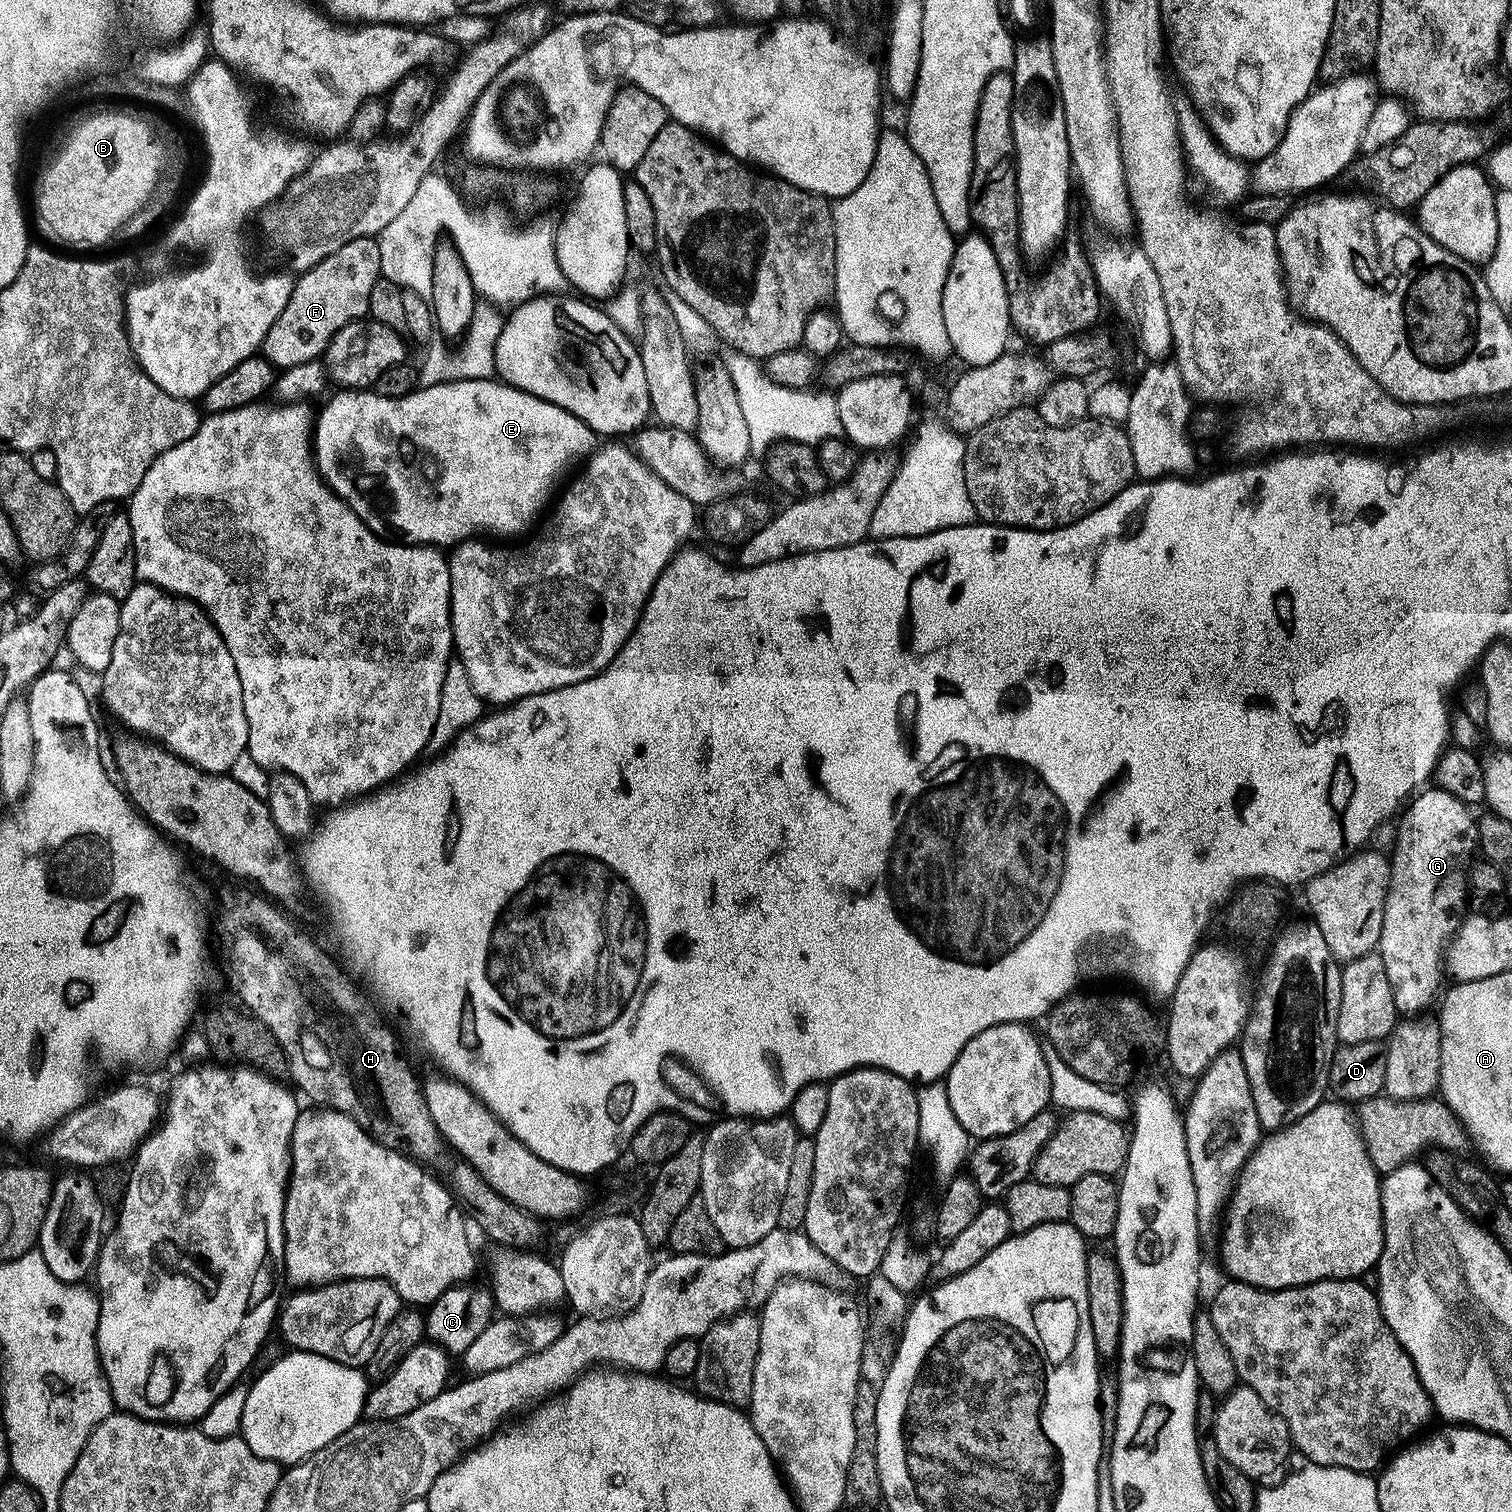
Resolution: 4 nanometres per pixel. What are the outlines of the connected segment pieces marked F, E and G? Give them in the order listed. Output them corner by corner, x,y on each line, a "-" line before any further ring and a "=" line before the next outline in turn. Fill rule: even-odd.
367,236
346,242
342,250
334,250
330,258
318,262
318,266
309,272
299,273
292,286
290,302
286,302
286,310
278,314
274,326
270,326
266,334
262,355
277,370
293,368
323,357
334,334
338,334
342,326
368,316
370,292
374,290
374,282
381,278
379,239
=
496,378
446,381
444,384
430,386
428,389
417,387
398,398
384,397
375,390
340,390
337,393
337,396
330,397
328,405
314,416
314,431
311,433
310,443
316,462
316,471
328,483
332,493
346,501
350,510
354,510
354,514
362,518
362,522
371,532
405,544
423,544
444,550
449,546
462,543
463,540
471,540
484,534
480,532
493,532
496,536
516,536
519,532
526,531
532,523
535,525
541,519
540,511
544,507
545,509
549,507
557,491
556,483
563,478
564,471
575,460
580,462
591,456
598,447
597,433
593,432
590,426
586,426
586,422
582,422
565,408
551,404
549,400
518,390
511,384
505,384
=
1428,786
1417,791
1399,813
1396,845
1390,851
1392,877
1378,945
1382,962
1386,962
1386,978
1390,978
1397,1013
1424,1014
1441,995
1440,979
1446,976
1444,954
1466,915
1472,855
1478,852
1478,820
1472,812
1454,794

